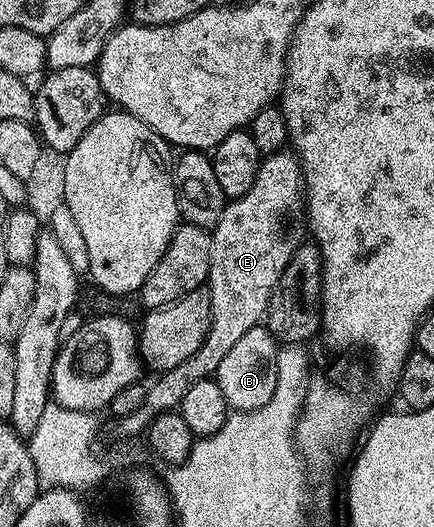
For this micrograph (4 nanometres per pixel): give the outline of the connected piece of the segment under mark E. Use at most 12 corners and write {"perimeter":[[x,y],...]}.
{"perimeter":[[259,161],[210,234],[210,330],[146,386],[177,411],[265,319],[300,246],[301,167]]}

